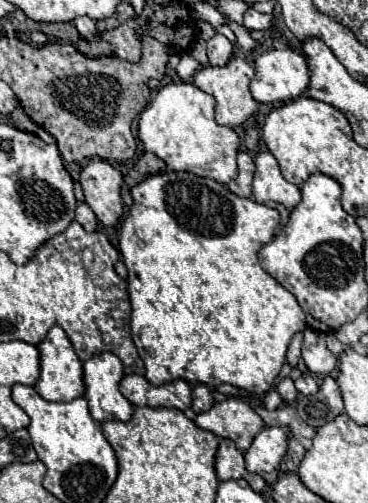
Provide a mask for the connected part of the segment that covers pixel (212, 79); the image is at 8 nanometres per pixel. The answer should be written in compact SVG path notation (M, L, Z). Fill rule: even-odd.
M237 56L237 58L231 58L225 68L213 68L213 66L199 68L193 76L193 84L199 86L203 92L215 96L215 100L217 100L217 108L215 108L217 124L235 128L235 126L241 126L259 108L259 102L249 92L249 82L253 76L255 76L255 68Z

